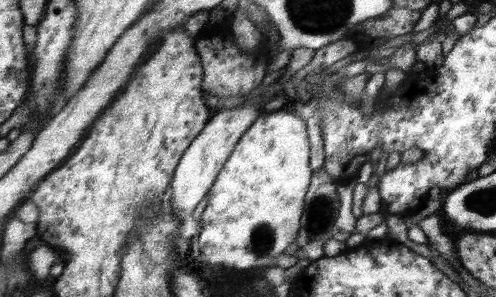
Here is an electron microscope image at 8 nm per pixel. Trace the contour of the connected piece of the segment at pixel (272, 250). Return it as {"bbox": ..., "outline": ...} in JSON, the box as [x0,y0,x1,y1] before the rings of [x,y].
{"bbox":[195,109,311,270],"outline":[[[285,109],[261,114],[248,133],[240,138],[236,149],[232,151],[232,157],[224,163],[212,189],[208,191],[209,199],[202,213],[201,232],[195,236],[202,257],[209,263],[233,265],[237,270],[261,267],[274,269],[277,257],[296,241],[301,227],[299,219],[303,215],[303,199],[311,181],[307,132],[305,121],[299,119],[296,112],[287,113]]]}

